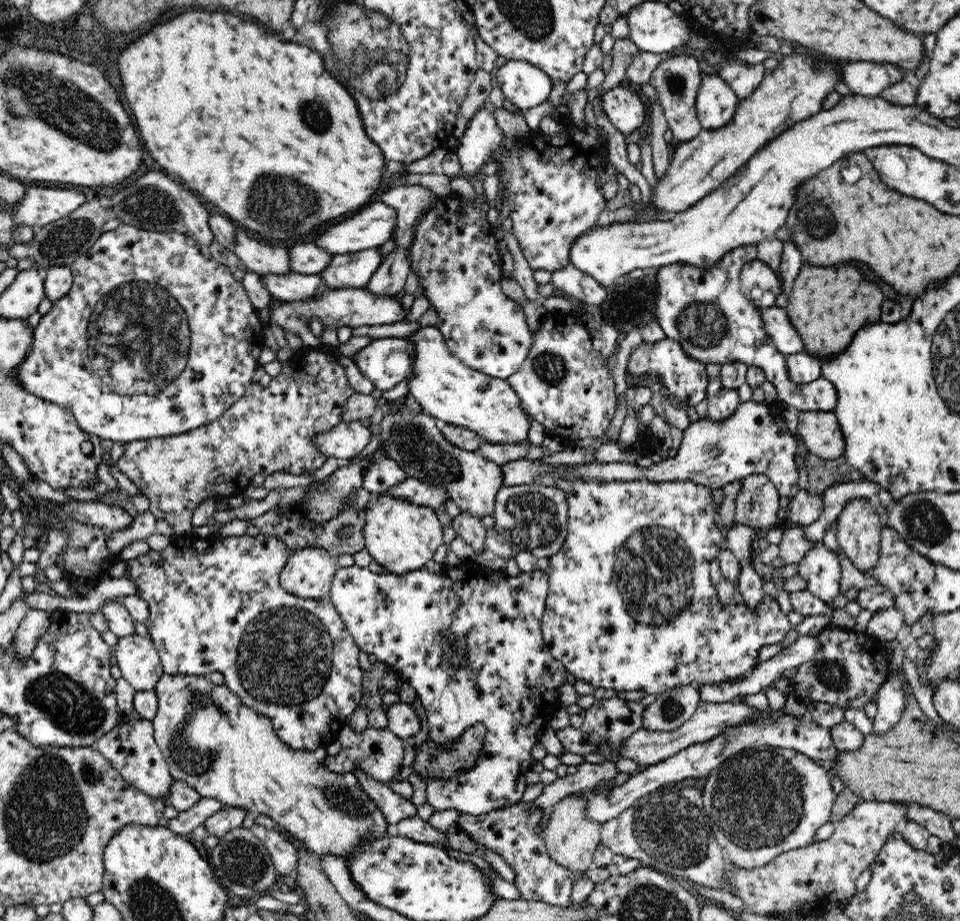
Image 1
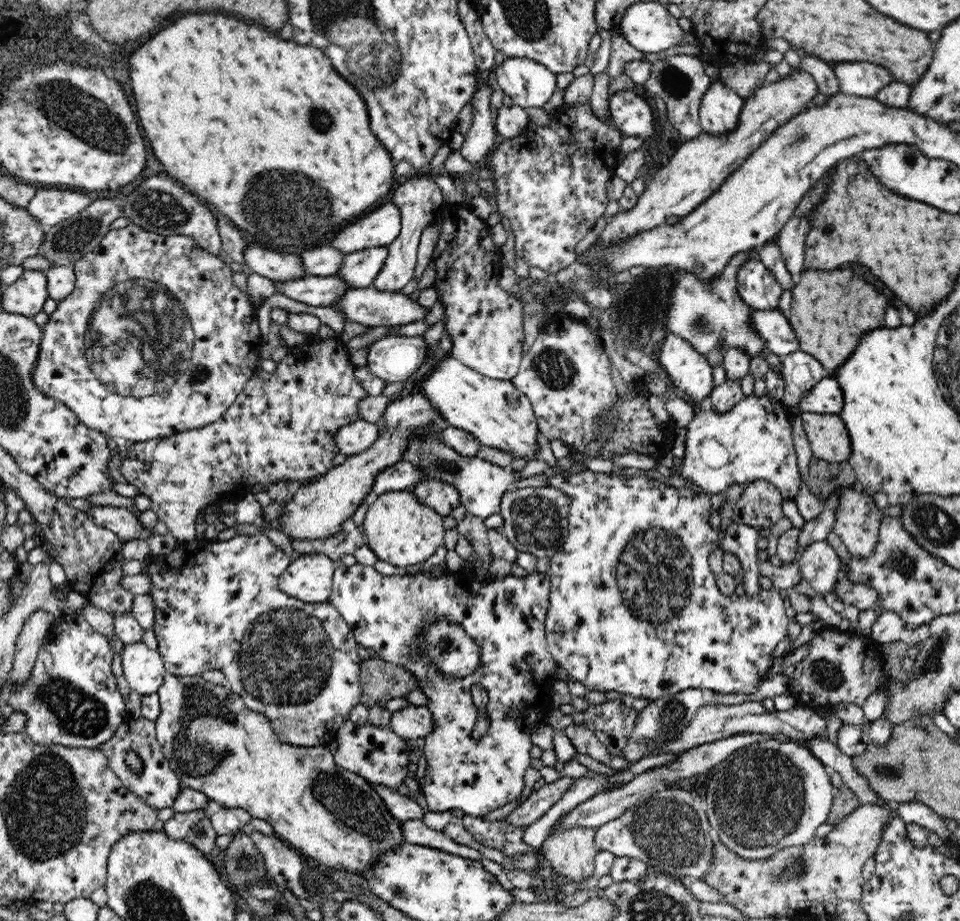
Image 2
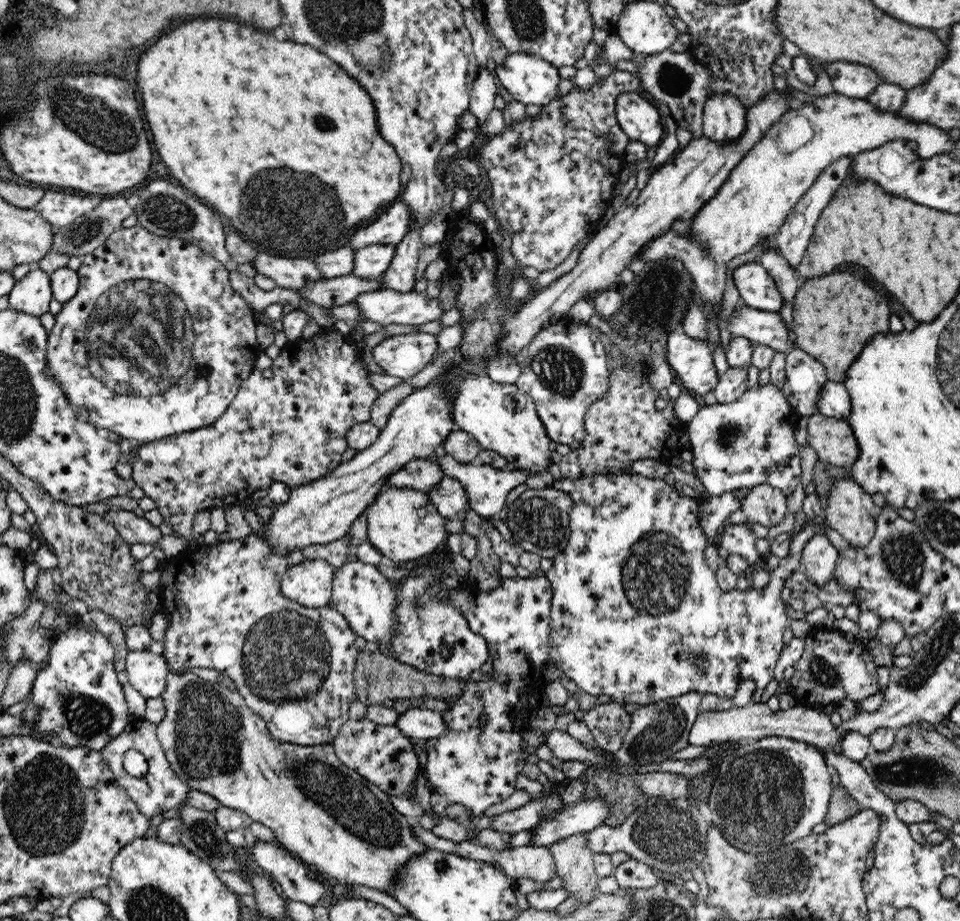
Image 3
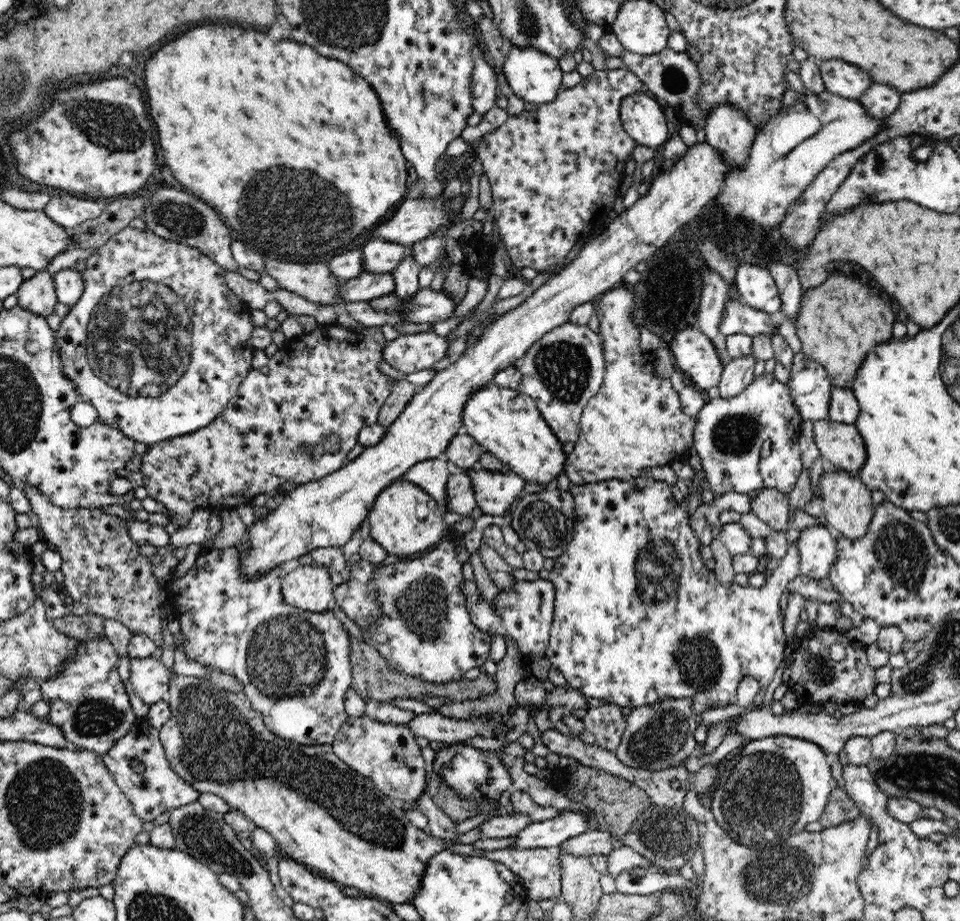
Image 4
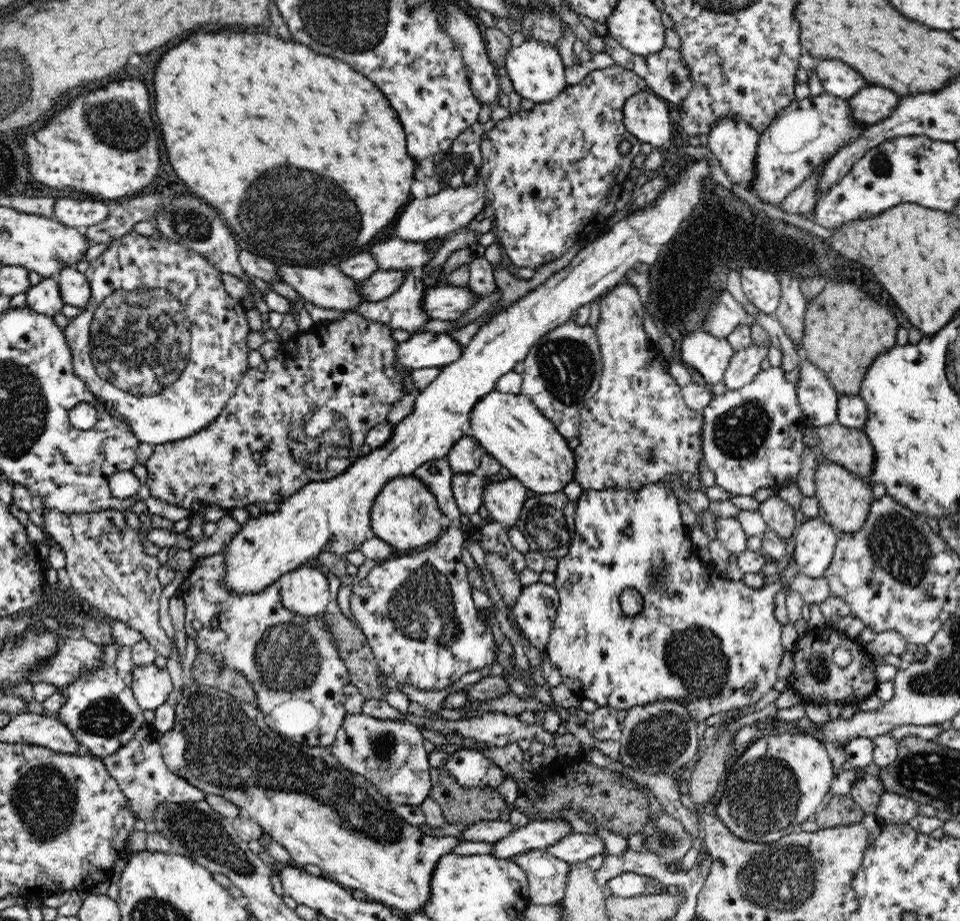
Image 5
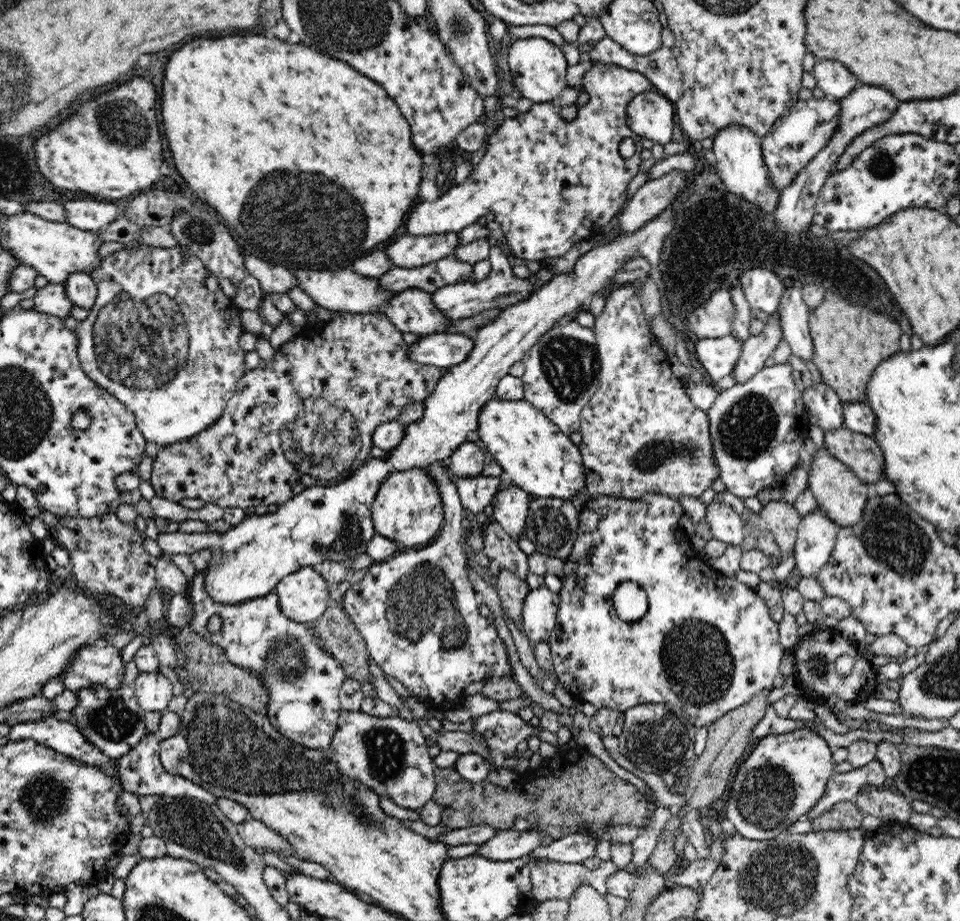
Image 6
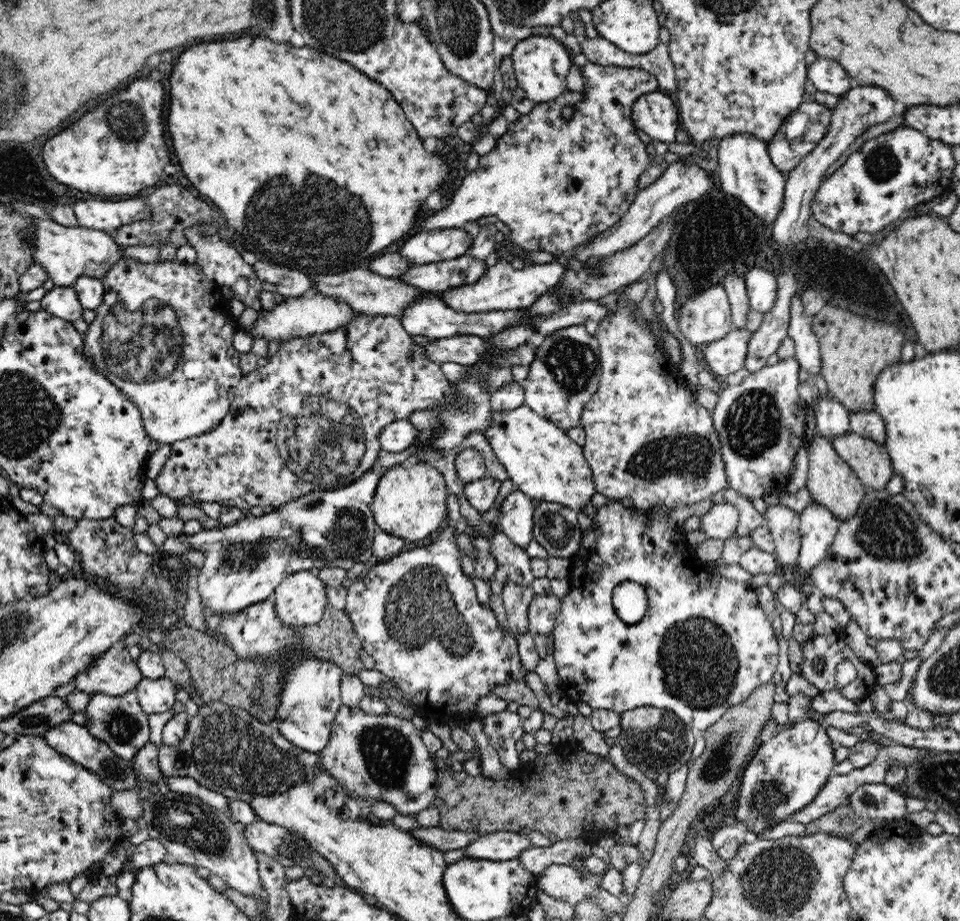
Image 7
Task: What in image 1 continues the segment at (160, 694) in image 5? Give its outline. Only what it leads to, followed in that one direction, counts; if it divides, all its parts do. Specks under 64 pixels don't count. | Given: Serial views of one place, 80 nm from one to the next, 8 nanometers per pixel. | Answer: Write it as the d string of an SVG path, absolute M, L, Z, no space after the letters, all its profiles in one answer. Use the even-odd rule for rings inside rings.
M136 632L120 636L114 646L116 668L131 686L138 690L154 691L162 676L163 666L156 647L148 637Z

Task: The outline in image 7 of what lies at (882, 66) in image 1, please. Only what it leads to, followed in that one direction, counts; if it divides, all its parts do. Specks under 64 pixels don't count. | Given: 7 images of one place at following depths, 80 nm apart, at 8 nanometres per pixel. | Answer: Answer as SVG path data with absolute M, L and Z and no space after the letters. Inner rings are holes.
M822 57L807 69L807 78L812 80L818 91L841 97L855 85L850 74L837 61Z

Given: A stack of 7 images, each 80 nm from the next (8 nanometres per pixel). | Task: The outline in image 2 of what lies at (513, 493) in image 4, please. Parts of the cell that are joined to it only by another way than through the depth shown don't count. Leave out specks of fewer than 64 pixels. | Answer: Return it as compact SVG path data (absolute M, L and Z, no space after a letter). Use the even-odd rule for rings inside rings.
M430 427L422 433L416 433L416 431L411 433L407 450L400 461L410 462L411 466L424 474L427 481L444 482L452 486L460 495L460 505L464 506L466 512L483 519L498 512L500 498L508 489L512 488L515 482L545 473L550 468L548 463L542 459L534 458L530 459L520 472L516 472L501 468L476 456L462 456L446 446L441 436L434 435L434 431Z

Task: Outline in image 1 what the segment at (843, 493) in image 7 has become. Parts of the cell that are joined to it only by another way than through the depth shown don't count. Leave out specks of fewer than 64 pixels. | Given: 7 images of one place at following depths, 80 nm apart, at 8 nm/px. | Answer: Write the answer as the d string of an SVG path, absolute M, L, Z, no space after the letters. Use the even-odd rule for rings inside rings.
M865 498L848 501L838 515L837 523L837 538L841 552L858 570L869 576L871 570L875 569L880 561L880 550L882 550L883 525L880 522L880 516L876 513L875 502Z

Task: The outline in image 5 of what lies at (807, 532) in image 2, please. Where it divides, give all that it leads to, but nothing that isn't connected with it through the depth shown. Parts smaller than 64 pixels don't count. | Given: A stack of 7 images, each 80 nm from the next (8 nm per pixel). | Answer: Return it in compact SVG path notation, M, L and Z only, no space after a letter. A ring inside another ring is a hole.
M649 483L649 484L646 484L646 485L645 485L645 486L642 486L642 487L641 487L641 488L640 488L640 489L639 489L639 490L638 490L638 491L628 491L628 489L616 489L616 487L615 487L615 488L614 488L614 489L603 489L603 490L582 490L582 493L581 493L581 494L580 494L580 495L579 495L579 497L578 497L578 498L577 498L577 500L576 500L576 502L575 502L575 503L576 503L576 508L575 508L575 516L574 516L574 520L575 520L575 529L576 529L576 532L577 532L577 534L576 534L576 535L575 535L575 538L574 538L574 539L573 539L573 540L572 540L572 541L571 541L571 544L570 544L570 545L569 545L569 550L568 550L568 551L567 551L567 552L566 552L566 554L565 554L565 556L562 556L562 558L560 558L560 559L558 559L558 564L556 564L556 572L554 572L554 586L556 586L556 590L558 590L558 610L557 610L557 615L556 615L556 618L555 618L555 621L554 621L554 624L553 624L553 627L552 627L552 630L551 630L551 631L550 631L550 634L549 634L549 641L548 641L548 644L547 644L547 647L546 647L546 648L545 648L545 650L544 650L544 652L545 652L545 654L546 654L546 655L547 655L547 656L548 656L548 658L549 658L549 659L550 659L550 662L553 662L553 663L554 663L554 664L556 664L556 666L557 666L557 668L558 668L558 670L559 670L559 671L560 671L560 674L561 674L561 678L562 678L562 680L563 680L563 684L564 684L564 685L565 685L565 686L566 686L566 687L568 687L568 688L570 688L570 690L572 690L572 691L573 691L573 692L574 692L574 695L576 695L576 697L578 697L578 698L580 698L580 699L584 699L584 698L588 698L588 700L593 700L593 701L594 701L594 702L596 702L596 704L598 704L598 706L599 706L599 707L602 707L602 706L612 706L612 707L614 707L614 708L616 708L616 710L628 710L628 709L629 709L629 708L632 708L632 707L633 707L633 706L646 706L646 704L652 704L652 703L653 703L653 702L666 702L666 701L678 701L678 702L680 702L680 703L683 703L683 705L684 705L684 706L686 706L686 708L687 708L687 709L688 709L688 712L689 712L689 713L690 713L690 716L691 716L691 717L692 717L692 718L693 718L693 719L694 719L694 720L695 720L695 721L696 721L696 722L700 722L700 723L701 723L701 725L703 725L703 723L704 723L704 721L705 721L705 720L706 720L706 718L708 718L708 716L712 716L712 714L716 714L716 712L726 712L726 710L732 710L732 708L738 708L738 707L741 707L741 706L750 706L750 704L756 704L756 702L758 702L758 700L760 700L760 698L762 698L762 697L764 697L764 696L765 696L765 695L766 695L766 694L767 694L767 693L768 693L768 692L770 692L770 691L771 691L771 689L772 689L772 687L774 687L774 686L775 686L775 684L776 684L776 682L777 682L777 679L776 679L776 670L778 670L778 666L780 666L780 662L782 662L782 656L784 656L784 652L785 652L785 648L784 648L784 645L783 645L783 644L782 644L782 641L781 641L781 636L782 636L782 629L783 629L783 624L782 624L782 623L780 623L780 621L778 621L778 620L777 620L777 619L776 619L776 612L775 612L775 610L774 610L774 608L775 608L775 602L776 602L776 596L778 596L778 595L779 595L779 594L780 594L780 592L781 592L781 590L782 590L782 589L783 589L783 590L784 590L784 589L786 589L786 590L787 590L787 589L788 589L788 584L789 584L789 583L790 583L790 582L791 582L791 580L792 580L792 579L793 579L793 578L794 578L794 577L795 577L795 576L796 576L796 575L797 575L797 574L798 574L798 573L799 573L799 566L798 566L798 563L797 563L797 562L796 562L796 559L794 559L794 554L793 554L793 560L792 560L792 561L790 561L790 562L788 562L788 563L787 563L787 565L786 565L786 566L785 566L785 567L784 567L784 569L783 569L783 570L781 570L781 571L777 571L777 572L776 572L776 576L775 576L775 577L774 577L774 578L771 578L771 579L768 579L768 581L767 581L767 582L766 582L766 584L765 584L765 585L764 585L764 586L762 586L762 587L760 587L760 588L758 588L758 589L754 589L754 588L753 588L753 587L752 587L752 585L751 585L751 584L750 584L750 582L749 582L749 581L734 581L734 580L733 580L733 579L730 579L730 578L728 578L728 579L722 579L722 576L721 576L721 575L717 575L717 574L715 574L715 572L714 572L714 571L713 571L713 568L712 568L712 567L709 567L709 566L706 566L706 565L704 565L704 564L703 564L703 563L702 563L702 562L701 562L701 560L700 560L700 558L699 558L699 557L698 557L698 552L697 552L697 550L698 550L698 548L696 548L696 546L695 546L695 545L694 545L694 543L692 543L692 540L691 540L691 535L690 535L690 533L689 533L689 528L688 528L688 527L687 527L687 526L686 526L686 525L684 525L684 523L682 523L682 517L680 517L680 510L679 510L679 509L678 509L678 501L677 501L677 497L676 497L676 496L675 496L675 495L674 495L674 493L673 493L673 492L672 492L672 491L671 491L671 490L670 490L670 489L669 489L669 488L668 488L668 487L667 487L667 486L664 486L664 484L662 484L662 483ZM628 589L630 589L630 590L636 590L636 591L638 591L638 592L640 592L640 595L642 595L642 610L640 610L640 612L636 612L636 614L634 614L634 616L630 616L630 615L629 615L629 614L626 614L626 613L625 613L625 612L624 612L624 611L623 611L623 610L622 610L622 607L621 607L621 604L620 604L620 601L619 601L619 598L620 598L620 597L621 597L621 596L622 596L622 593L623 593L623 592L624 592L624 591L625 591L625 590L628 590ZM748 684L750 684L750 687L754 687L754 692L752 692L752 694L747 694L747 692L745 692L745 687L746 687L746 686L748 686Z

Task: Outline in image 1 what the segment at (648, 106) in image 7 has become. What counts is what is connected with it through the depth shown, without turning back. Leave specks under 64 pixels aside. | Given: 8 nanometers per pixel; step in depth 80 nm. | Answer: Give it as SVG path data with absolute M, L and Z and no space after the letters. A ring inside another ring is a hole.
M623 86L607 90L598 99L608 121L620 132L631 133L646 122L644 102L635 93Z

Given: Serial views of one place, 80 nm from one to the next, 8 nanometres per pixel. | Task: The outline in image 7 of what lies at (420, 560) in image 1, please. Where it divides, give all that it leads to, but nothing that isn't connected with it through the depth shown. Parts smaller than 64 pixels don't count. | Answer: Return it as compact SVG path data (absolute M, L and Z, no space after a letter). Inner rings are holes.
M410 462L394 466L380 478L373 496L371 508L377 528L403 538L408 546L425 544L446 522L446 495L444 478L432 463Z

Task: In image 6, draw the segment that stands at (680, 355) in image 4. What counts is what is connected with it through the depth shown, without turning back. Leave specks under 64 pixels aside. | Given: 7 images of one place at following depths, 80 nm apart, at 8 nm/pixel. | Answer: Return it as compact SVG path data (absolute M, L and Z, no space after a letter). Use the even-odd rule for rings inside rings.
M724 335L722 338L696 338L692 349L714 385L720 378L730 375L742 345L740 339Z

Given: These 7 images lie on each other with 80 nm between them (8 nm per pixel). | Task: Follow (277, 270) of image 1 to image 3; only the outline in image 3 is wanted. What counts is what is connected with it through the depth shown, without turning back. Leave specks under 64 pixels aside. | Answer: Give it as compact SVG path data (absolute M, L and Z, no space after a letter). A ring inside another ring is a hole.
M256 252L250 264L256 272L272 278L278 287L292 290L321 278L316 263L312 263L307 257L284 257Z

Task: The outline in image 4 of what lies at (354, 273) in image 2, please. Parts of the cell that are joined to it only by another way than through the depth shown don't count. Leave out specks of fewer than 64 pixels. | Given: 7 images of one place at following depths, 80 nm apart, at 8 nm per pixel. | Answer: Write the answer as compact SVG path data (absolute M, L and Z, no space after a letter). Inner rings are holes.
M370 239L359 250L362 253L362 265L364 265L362 272L372 274L390 273L406 254L404 245L384 241L384 239Z

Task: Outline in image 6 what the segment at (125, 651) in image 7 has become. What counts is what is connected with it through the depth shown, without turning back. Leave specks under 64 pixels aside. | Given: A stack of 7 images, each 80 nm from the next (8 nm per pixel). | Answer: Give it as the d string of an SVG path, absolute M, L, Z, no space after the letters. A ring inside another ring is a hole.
M106 644L82 646L70 662L60 672L62 685L70 691L102 684L108 689L119 688L122 684L124 664L120 659L120 649Z

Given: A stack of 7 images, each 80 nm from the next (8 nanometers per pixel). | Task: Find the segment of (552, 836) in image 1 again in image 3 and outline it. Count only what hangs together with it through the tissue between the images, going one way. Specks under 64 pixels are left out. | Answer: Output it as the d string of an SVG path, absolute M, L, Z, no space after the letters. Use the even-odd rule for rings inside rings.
M578 832L546 846L552 853L556 874L561 878L563 887L568 889L581 905L589 904L594 899L592 891L599 881L593 864L595 853L587 845L588 837L588 832Z

